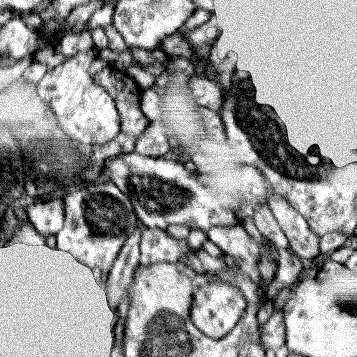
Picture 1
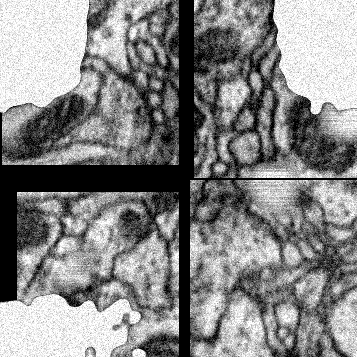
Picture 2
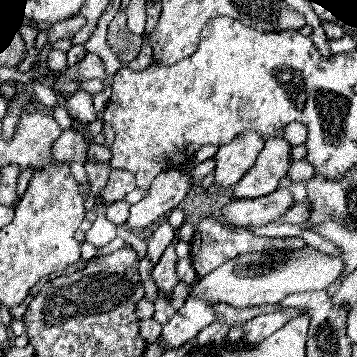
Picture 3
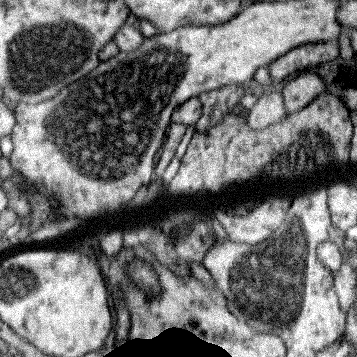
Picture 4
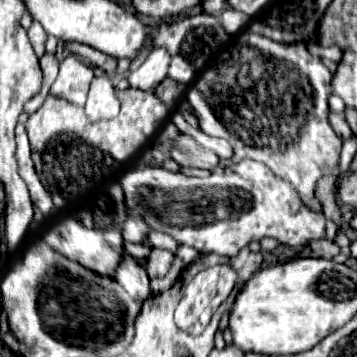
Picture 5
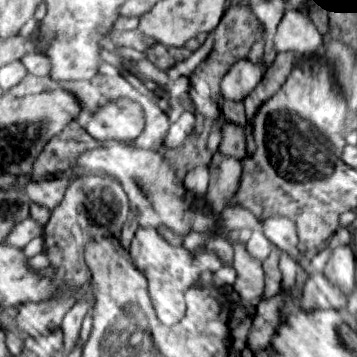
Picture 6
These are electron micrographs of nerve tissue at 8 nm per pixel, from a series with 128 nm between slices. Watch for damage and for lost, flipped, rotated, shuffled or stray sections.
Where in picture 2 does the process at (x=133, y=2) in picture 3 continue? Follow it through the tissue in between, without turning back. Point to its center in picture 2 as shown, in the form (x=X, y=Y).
(x=287, y=313)

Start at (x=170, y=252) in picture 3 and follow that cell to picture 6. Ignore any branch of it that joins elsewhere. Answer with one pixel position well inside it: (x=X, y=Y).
(x=158, y=55)

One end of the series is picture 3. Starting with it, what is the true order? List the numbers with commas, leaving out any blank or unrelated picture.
3, 2, 6, 1, 5, 4

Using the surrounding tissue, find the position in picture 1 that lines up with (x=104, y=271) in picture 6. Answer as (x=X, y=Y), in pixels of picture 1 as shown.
(x=123, y=273)

